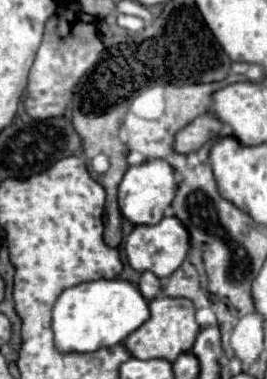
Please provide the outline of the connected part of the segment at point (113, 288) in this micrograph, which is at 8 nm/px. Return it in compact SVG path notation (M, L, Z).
M97 279L65 289L53 307L53 333L59 351L89 353L123 343L149 319L149 303L139 287L125 279Z

